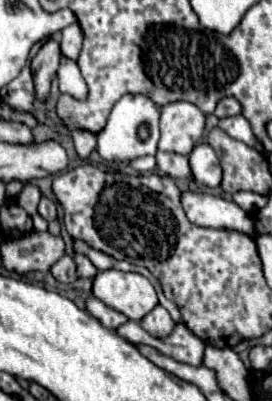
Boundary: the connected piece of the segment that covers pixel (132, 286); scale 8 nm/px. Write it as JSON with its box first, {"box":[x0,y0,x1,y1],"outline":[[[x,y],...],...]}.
{"box":[92,268,158,322],"outline":[[[114,268],[98,272],[94,276],[92,294],[134,322],[144,318],[144,314],[148,314],[148,310],[158,304],[156,290],[148,278]]]}

